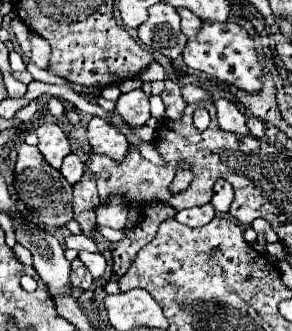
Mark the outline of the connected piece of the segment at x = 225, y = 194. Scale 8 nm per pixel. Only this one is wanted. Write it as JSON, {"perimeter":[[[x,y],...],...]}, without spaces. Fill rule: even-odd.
{"perimeter":[[[217,180],[215,182],[215,194],[213,194],[213,200],[211,200],[213,208],[219,214],[227,214],[231,202],[233,202],[233,186],[227,180]]]}

